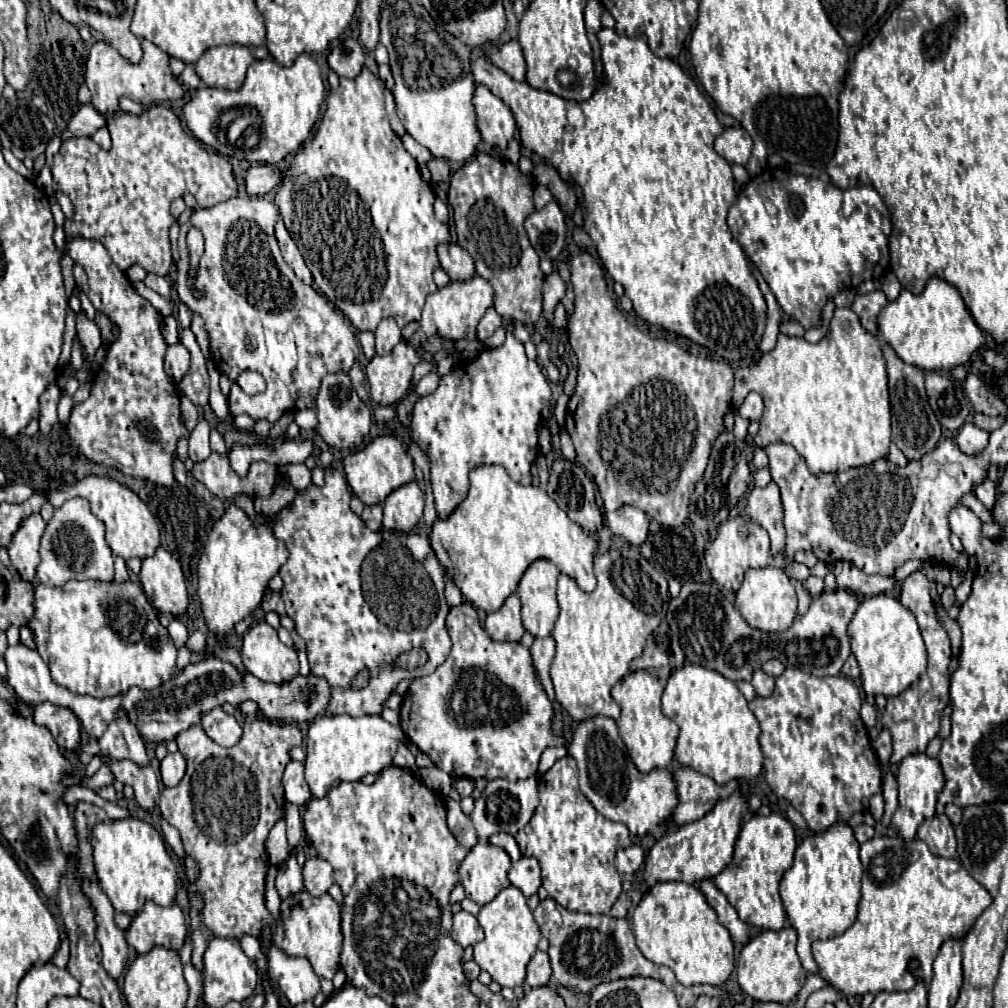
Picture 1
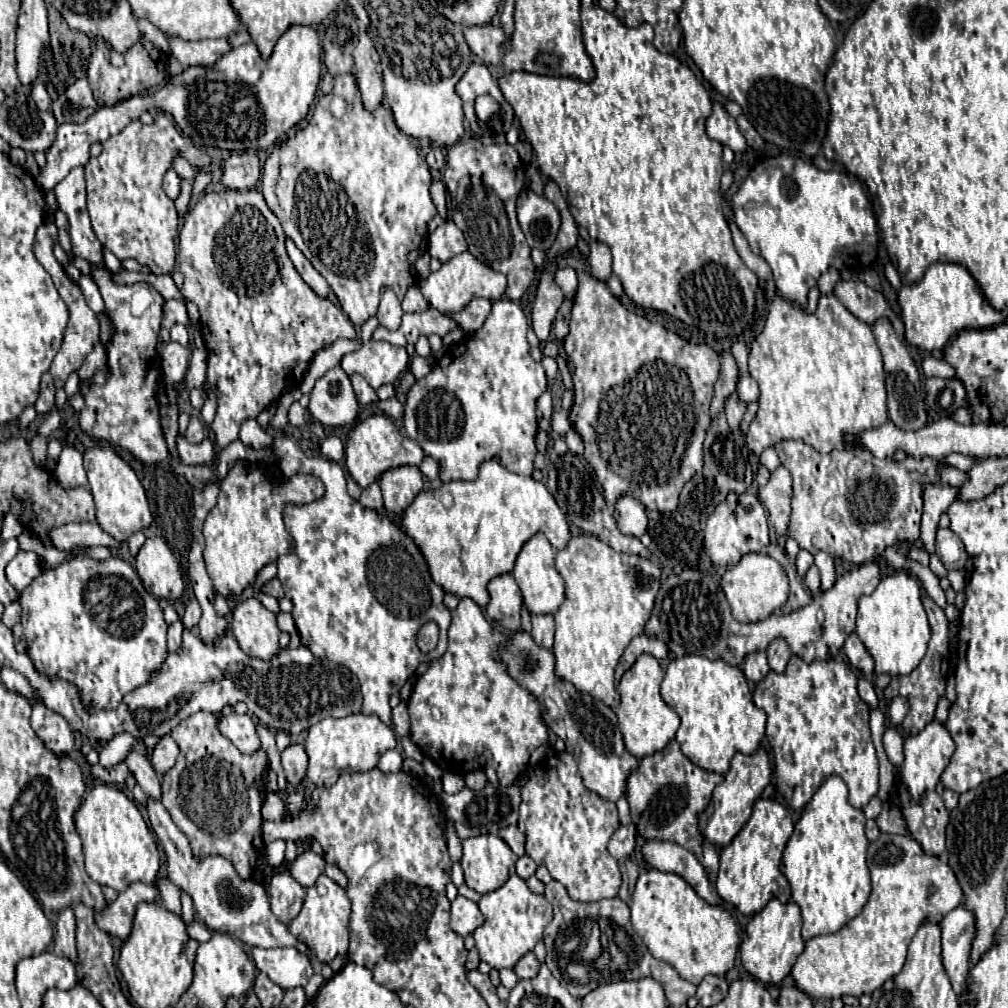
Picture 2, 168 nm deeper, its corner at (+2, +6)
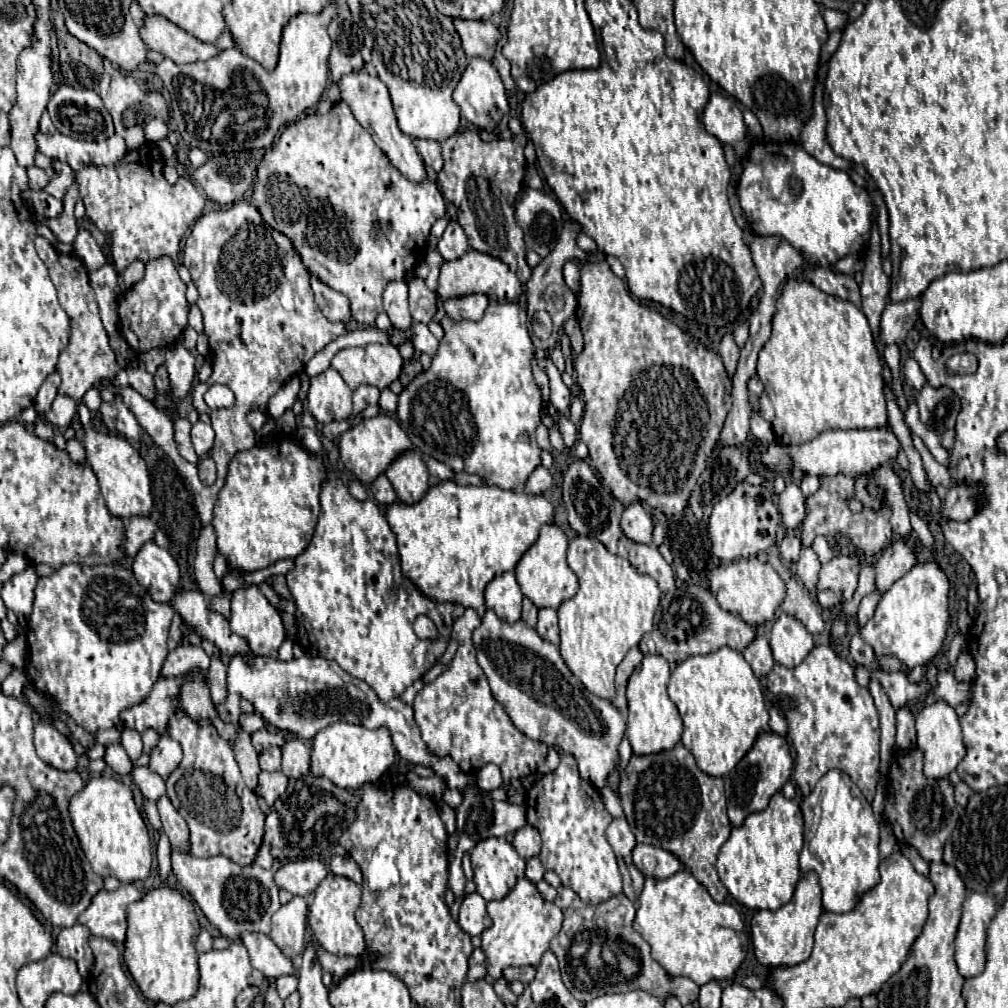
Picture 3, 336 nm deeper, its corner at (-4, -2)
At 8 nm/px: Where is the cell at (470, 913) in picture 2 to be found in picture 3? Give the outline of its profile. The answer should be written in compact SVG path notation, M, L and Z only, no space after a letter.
M479 893L465 895L459 911L459 925L469 935L481 935L489 925L491 919L487 915L487 901Z

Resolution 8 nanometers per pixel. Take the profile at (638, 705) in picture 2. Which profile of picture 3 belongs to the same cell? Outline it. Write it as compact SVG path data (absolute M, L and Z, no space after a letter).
M645 655L641 665L629 677L627 683L627 701L629 701L629 717L627 717L627 735L635 755L651 755L659 751L667 751L681 741L683 721L667 695L669 683L669 663L661 655Z

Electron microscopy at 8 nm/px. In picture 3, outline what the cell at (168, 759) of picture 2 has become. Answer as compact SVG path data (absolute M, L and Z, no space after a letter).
M163 735L161 741L157 743L157 747L151 751L151 761L149 761L149 769L157 775L161 775L163 779L167 779L173 769L181 763L181 747L179 743L175 743L171 737Z

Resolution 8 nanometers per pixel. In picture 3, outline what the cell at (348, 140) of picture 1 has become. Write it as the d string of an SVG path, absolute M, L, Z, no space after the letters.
M337 103L327 115L305 115L301 119L297 119L295 123L287 125L279 139L273 143L271 149L265 151L265 155L261 157L259 165L257 165L257 181L255 181L255 187L253 187L253 195L251 195L251 205L261 213L263 221L273 227L275 231L287 235L293 243L293 247L297 249L305 269L315 275L319 281L323 281L325 285L329 285L331 289L335 291L341 291L349 297L351 301L351 311L353 311L353 317L357 323L363 323L363 325L369 325L373 327L375 325L375 317L379 313L384 312L382 295L387 287L389 281L401 281L405 279L407 271L411 271L423 257L425 257L425 251L427 251L427 237L429 237L429 231L431 231L431 225L441 219L445 215L445 201L441 197L441 191L437 189L435 183L431 181L425 181L421 185L413 185L411 181L407 181L387 159L387 155L383 155L383 151L379 151L379 147L373 143L373 137L355 121L351 109L347 107L347 103Z

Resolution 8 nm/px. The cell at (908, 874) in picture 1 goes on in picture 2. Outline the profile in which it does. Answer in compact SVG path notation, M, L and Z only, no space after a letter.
M881 833L877 841L869 843L867 865L871 869L871 895L863 911L851 919L845 927L831 935L817 935L805 943L805 951L799 955L791 977L797 987L813 999L833 999L841 995L871 995L887 979L897 975L905 963L907 947L923 923L939 925L941 919L953 909L963 905L965 897L961 885L957 883L951 867L935 855L927 855L923 847L909 835L889 835Z

